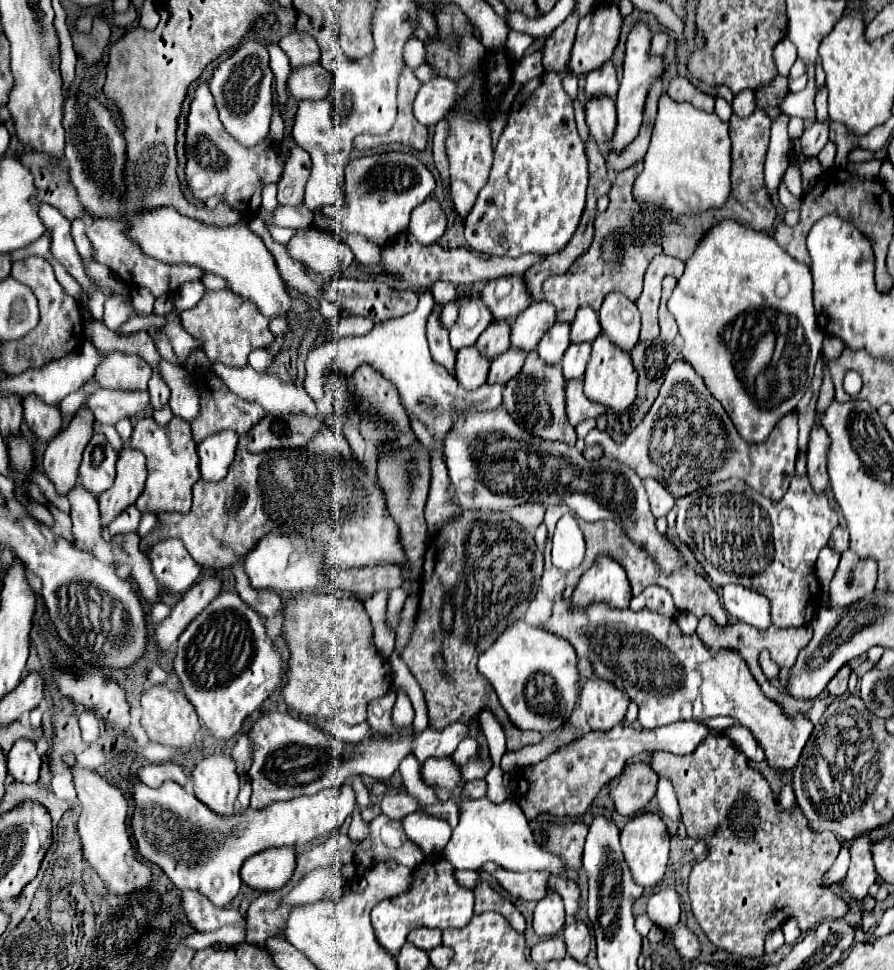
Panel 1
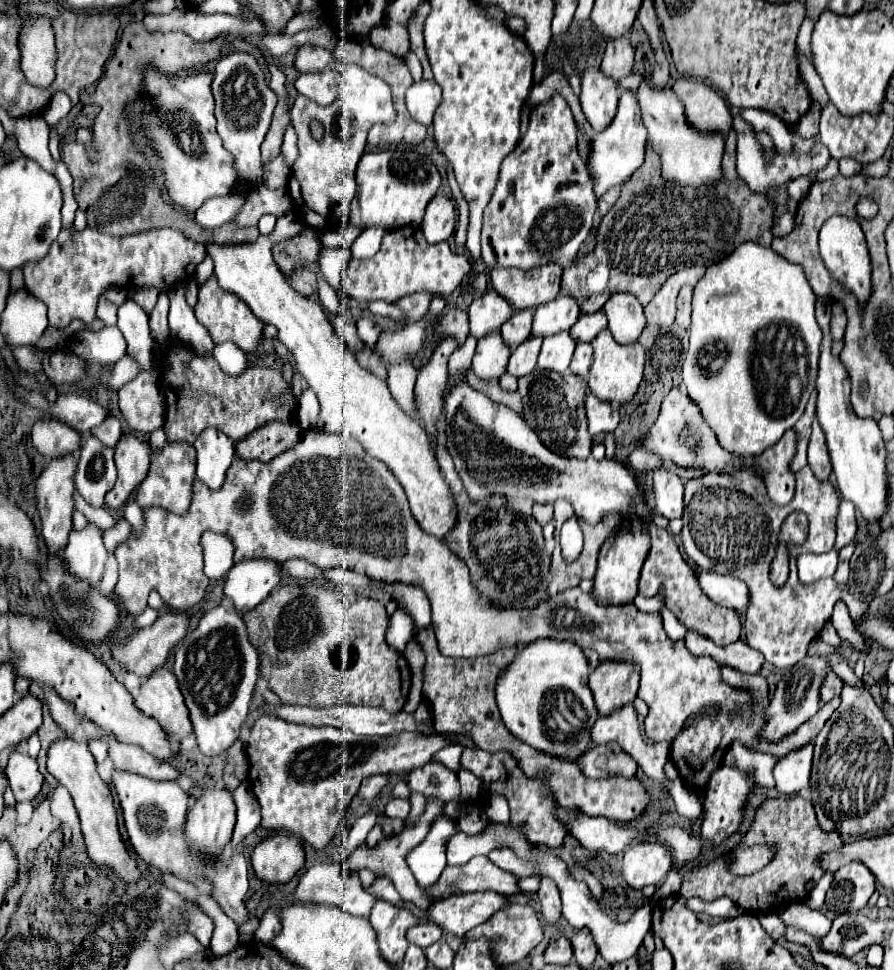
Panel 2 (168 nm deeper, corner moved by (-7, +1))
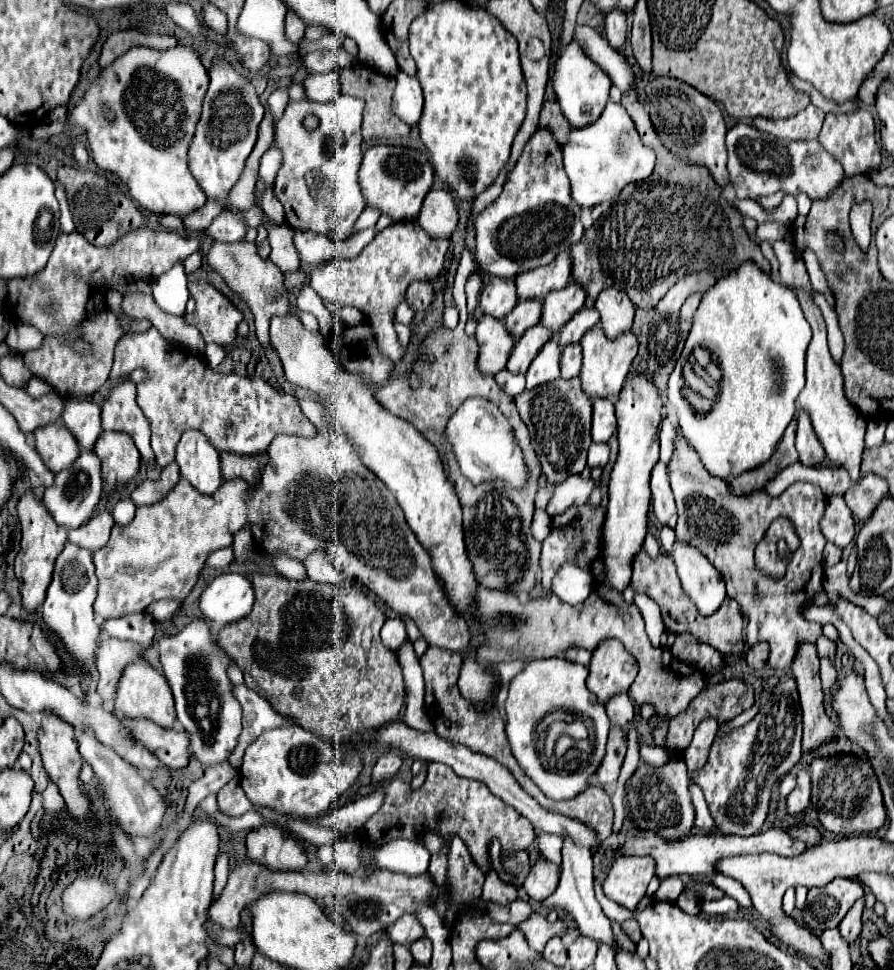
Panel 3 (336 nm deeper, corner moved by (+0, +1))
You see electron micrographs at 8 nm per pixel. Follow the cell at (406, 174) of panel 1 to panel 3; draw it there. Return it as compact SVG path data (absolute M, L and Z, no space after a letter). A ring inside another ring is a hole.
M376 145L364 153L360 167L360 187L370 207L380 209L394 221L412 221L418 217L426 193L432 189L434 169L424 151L412 147Z

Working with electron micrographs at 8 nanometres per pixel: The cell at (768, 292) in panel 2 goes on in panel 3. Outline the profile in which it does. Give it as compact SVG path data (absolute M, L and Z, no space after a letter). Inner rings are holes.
M750 261L744 263L736 273L718 279L716 285L704 293L704 299L694 315L694 325L686 339L684 351L676 363L676 369L670 375L668 401L678 411L678 421L686 443L698 453L704 469L712 477L738 477L740 473L756 469L770 461L788 423L794 419L796 413L796 397L804 385L804 357L810 337L810 325L802 315L796 295L788 287L774 283ZM694 347L702 347L718 355L718 363L722 369L720 393L708 415L692 413L690 403L682 395L683 367Z

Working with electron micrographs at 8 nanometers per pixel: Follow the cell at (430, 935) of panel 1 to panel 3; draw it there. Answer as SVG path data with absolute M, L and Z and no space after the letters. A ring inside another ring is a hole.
M414 913L402 915L394 925L390 925L390 929L386 929L386 933L392 943L400 943L406 947L410 947L420 937L424 937L424 929L422 929L418 917L414 917Z

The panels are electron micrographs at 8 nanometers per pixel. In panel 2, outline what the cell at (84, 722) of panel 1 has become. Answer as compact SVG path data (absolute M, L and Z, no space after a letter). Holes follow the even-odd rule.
M97 739L97 741L89 741L89 751L93 753L95 761L101 763L107 757L107 741L105 739Z

